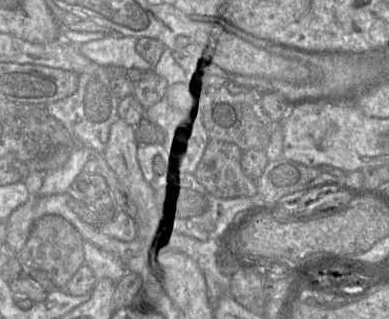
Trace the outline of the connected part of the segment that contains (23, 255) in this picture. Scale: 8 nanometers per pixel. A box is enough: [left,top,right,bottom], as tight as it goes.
[16,215,84,289]

